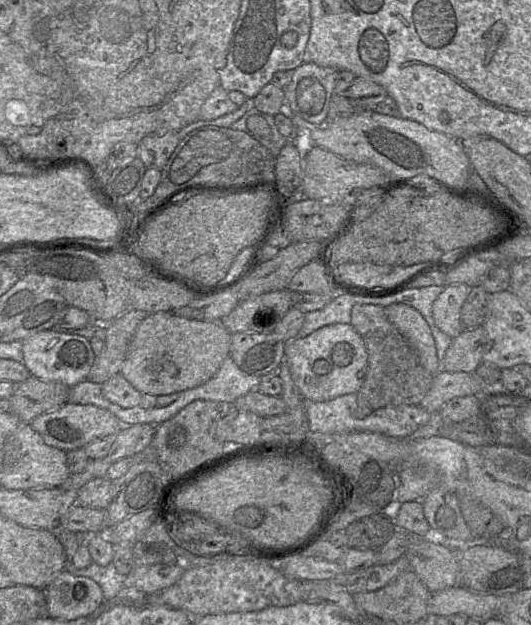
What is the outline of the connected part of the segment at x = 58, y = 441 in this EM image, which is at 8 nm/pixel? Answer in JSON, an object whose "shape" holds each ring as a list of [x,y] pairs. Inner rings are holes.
{"shape":[[[65,403],[62,406],[35,417],[30,426],[40,434],[49,446],[65,452],[83,448],[89,442],[108,436],[115,436],[123,427],[118,418],[109,410],[95,405]]]}

